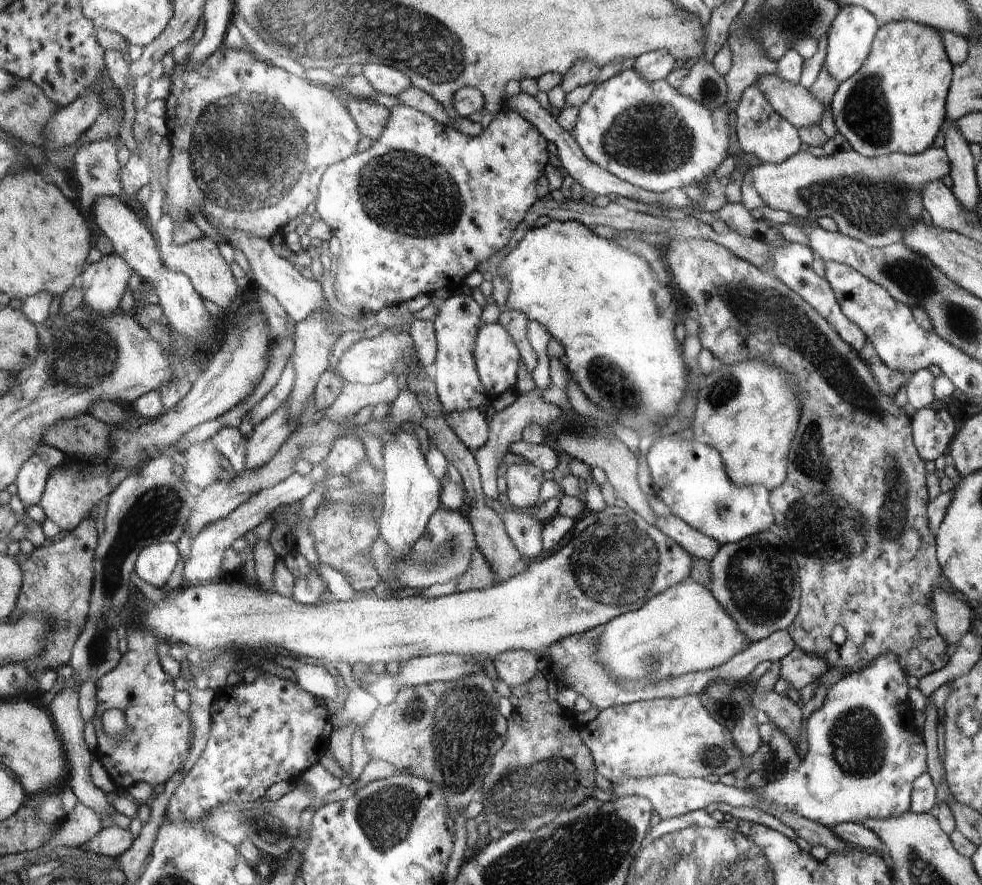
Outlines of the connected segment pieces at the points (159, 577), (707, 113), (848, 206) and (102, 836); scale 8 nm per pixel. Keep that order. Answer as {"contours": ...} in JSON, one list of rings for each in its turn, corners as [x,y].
{"contours":[[[[154,543],[140,553],[135,572],[148,584],[164,590],[182,560],[180,556],[177,544]]],[[[633,67],[597,85],[592,96],[579,108],[579,110],[580,116],[577,118],[577,124],[574,125],[572,134],[578,146],[580,146],[582,152],[584,152],[584,156],[586,156],[590,162],[598,164],[600,168],[608,170],[608,172],[614,174],[614,176],[638,188],[652,191],[656,194],[668,192],[669,190],[683,190],[686,186],[692,186],[692,184],[696,184],[696,182],[704,182],[708,176],[714,174],[716,171],[714,168],[716,168],[716,166],[720,164],[720,160],[726,156],[728,146],[730,146],[730,134],[732,134],[732,130],[730,128],[730,132],[728,132],[729,111],[726,103],[720,106],[720,108],[716,108],[716,110],[710,110],[710,108],[704,106],[704,104],[694,102],[693,98],[690,98],[690,96],[680,94],[677,89],[672,88],[672,86],[666,82],[666,79],[654,80],[654,82],[642,80],[642,76],[640,76]]],[[[930,146],[928,150],[920,154],[904,154],[904,153],[892,153],[886,156],[878,158],[866,158],[858,151],[851,149],[849,151],[839,151],[832,155],[825,155],[822,157],[816,157],[812,155],[808,150],[800,150],[793,157],[790,157],[788,161],[781,162],[780,164],[762,163],[758,166],[754,166],[750,170],[752,174],[752,186],[756,188],[756,192],[760,194],[760,198],[764,201],[764,204],[773,210],[784,210],[788,212],[791,218],[802,218],[802,220],[810,220],[810,218],[821,218],[822,216],[828,216],[832,220],[836,221],[838,225],[838,231],[843,235],[850,238],[858,239],[867,245],[874,247],[886,247],[898,242],[902,242],[902,238],[905,237],[906,230],[909,230],[918,218],[922,214],[922,204],[920,204],[920,192],[922,188],[932,182],[932,180],[942,180],[944,176],[948,176],[952,172],[952,164],[949,162],[949,156],[946,154],[944,148],[935,148]]],[[[116,825],[105,827],[94,840],[87,842],[88,851],[96,852],[100,856],[112,856],[112,858],[119,859],[134,846],[135,840],[130,828]]]]}

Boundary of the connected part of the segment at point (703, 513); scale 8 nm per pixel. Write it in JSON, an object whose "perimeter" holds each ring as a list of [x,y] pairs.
{"perimeter":[[[678,435],[661,437],[648,450],[646,462],[650,467],[653,490],[658,498],[670,508],[672,515],[676,515],[698,532],[716,540],[720,545],[740,542],[742,538],[754,536],[758,532],[774,530],[774,512],[770,506],[772,493],[762,485],[738,486],[729,477],[721,454],[718,454],[714,447],[696,442],[693,438],[683,439]]]}

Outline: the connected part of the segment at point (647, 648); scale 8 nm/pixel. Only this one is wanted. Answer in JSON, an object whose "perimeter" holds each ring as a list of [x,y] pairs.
{"perimeter":[[[688,578],[688,582],[672,586],[650,598],[640,610],[625,612],[612,618],[608,624],[601,626],[602,632],[596,640],[594,658],[610,670],[618,680],[642,680],[642,678],[674,678],[690,672],[705,671],[724,665],[738,653],[742,653],[750,644],[750,638],[738,630],[734,617],[718,602],[713,591]]]}

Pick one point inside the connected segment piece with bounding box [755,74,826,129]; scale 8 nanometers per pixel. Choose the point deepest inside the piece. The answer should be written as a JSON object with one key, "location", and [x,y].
{"location":[795,103]}

